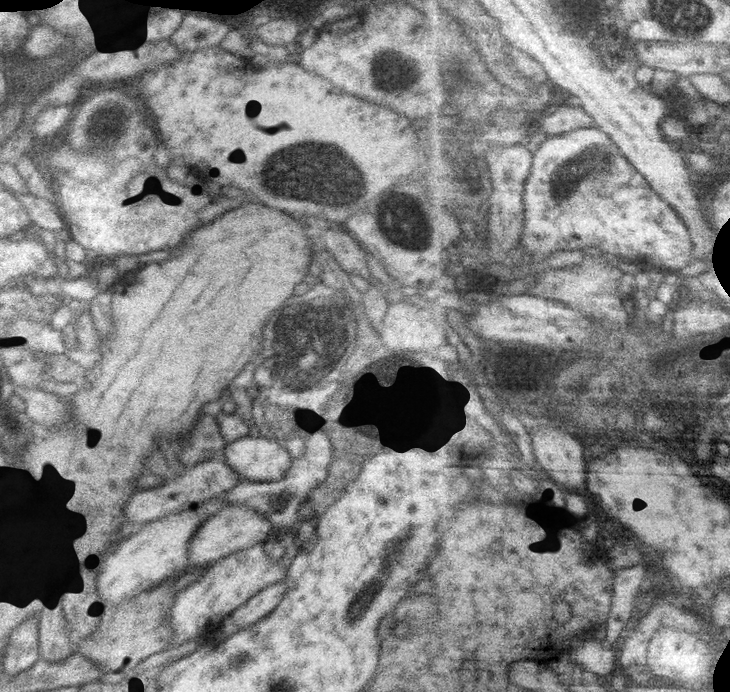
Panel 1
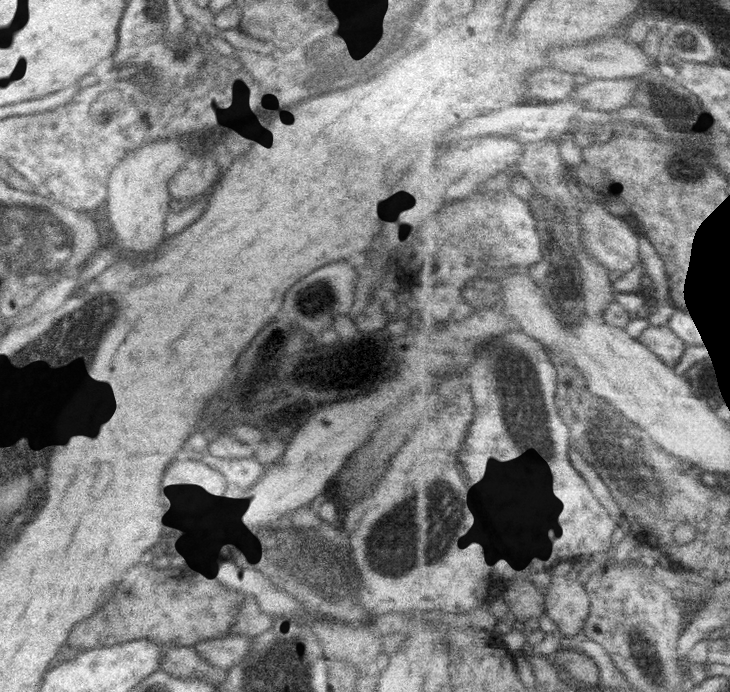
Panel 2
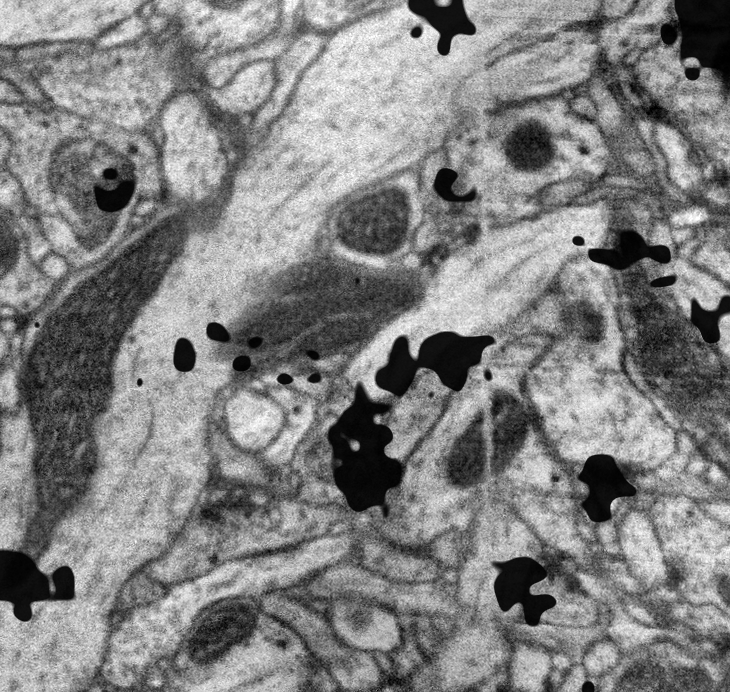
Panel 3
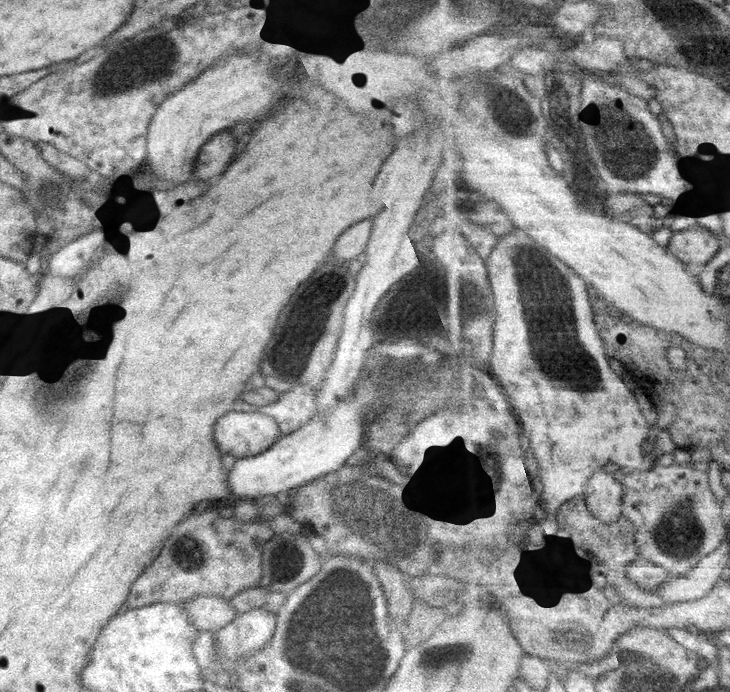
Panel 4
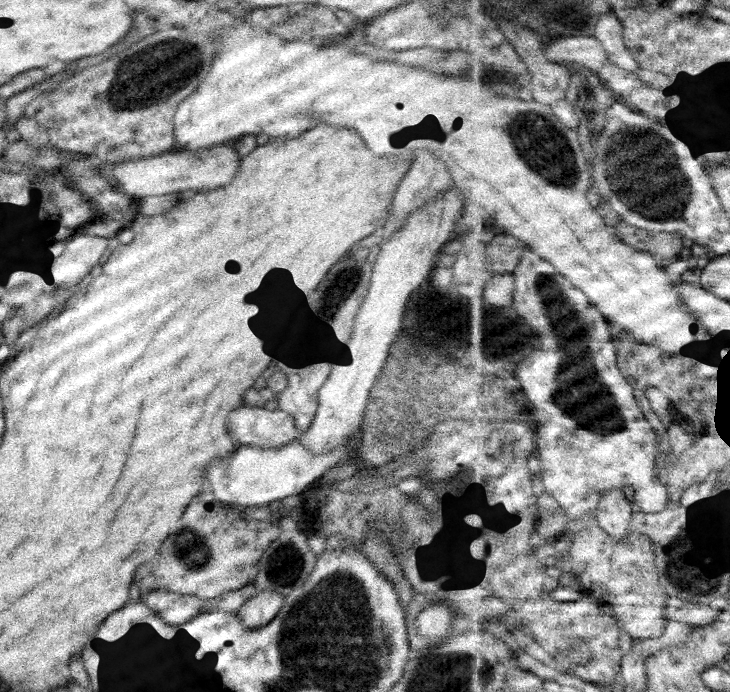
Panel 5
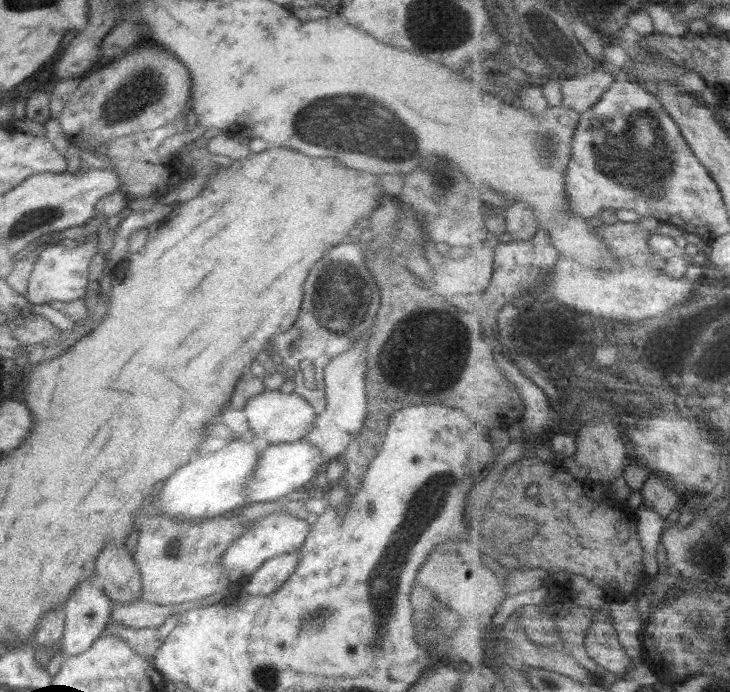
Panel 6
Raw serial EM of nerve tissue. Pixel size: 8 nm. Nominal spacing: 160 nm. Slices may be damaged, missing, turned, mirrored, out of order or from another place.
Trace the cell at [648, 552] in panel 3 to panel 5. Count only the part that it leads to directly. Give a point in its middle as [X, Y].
[614, 515]

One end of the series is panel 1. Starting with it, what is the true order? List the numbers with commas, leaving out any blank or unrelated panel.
1, 6, 5, 4, 2, 3

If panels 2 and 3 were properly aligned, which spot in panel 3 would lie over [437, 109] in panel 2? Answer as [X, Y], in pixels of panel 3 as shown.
[488, 27]

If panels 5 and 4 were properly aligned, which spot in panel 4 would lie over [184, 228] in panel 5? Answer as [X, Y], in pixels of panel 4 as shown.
[170, 228]

